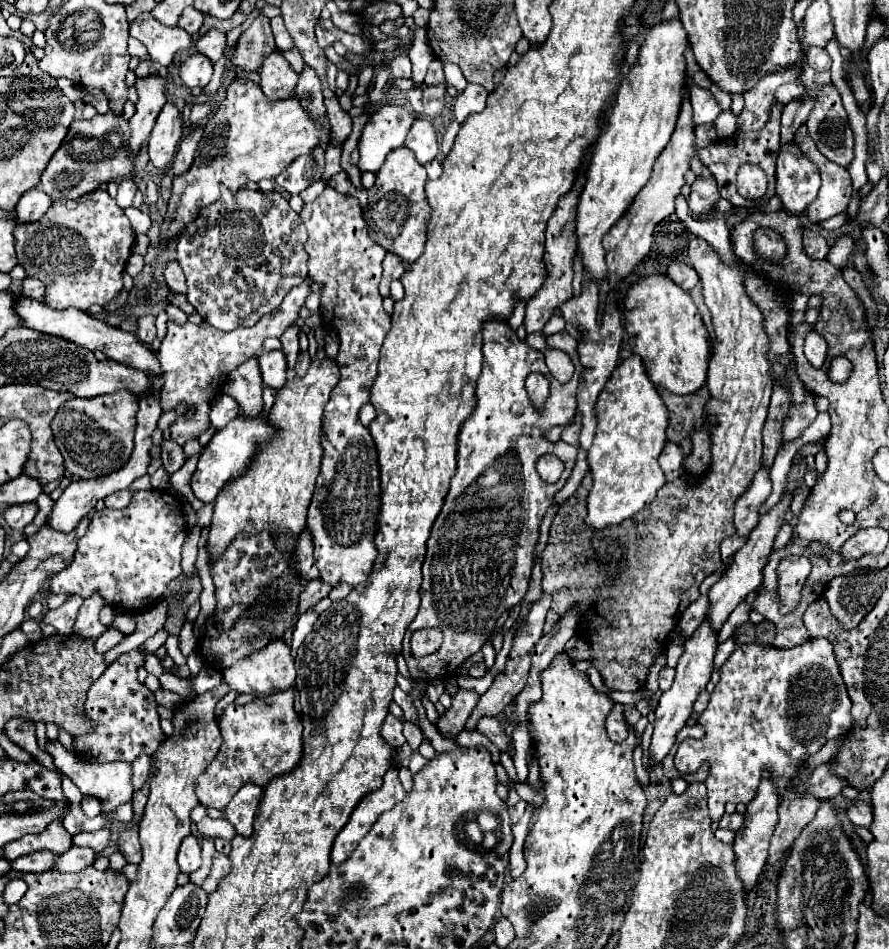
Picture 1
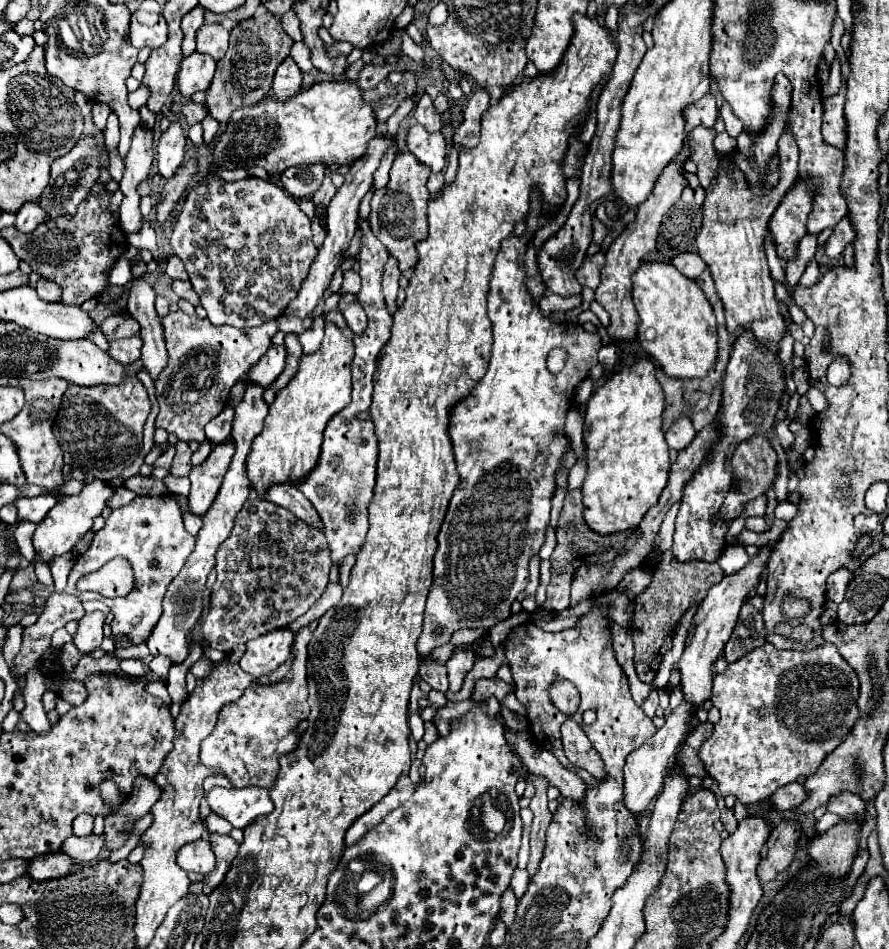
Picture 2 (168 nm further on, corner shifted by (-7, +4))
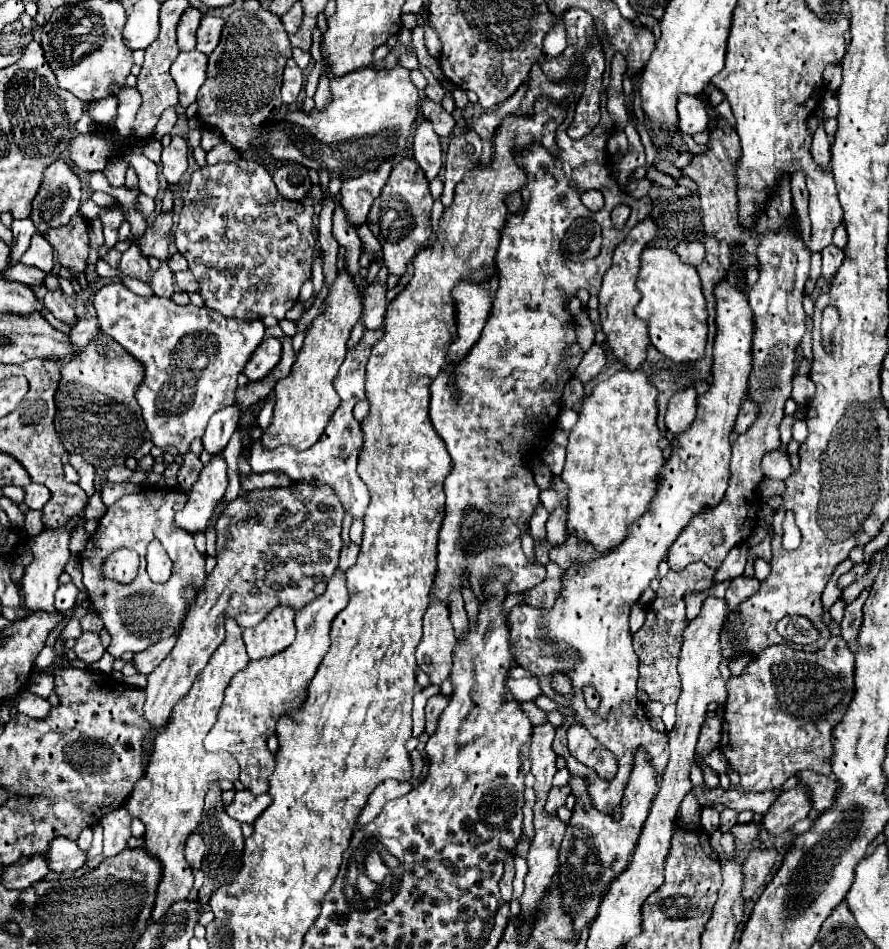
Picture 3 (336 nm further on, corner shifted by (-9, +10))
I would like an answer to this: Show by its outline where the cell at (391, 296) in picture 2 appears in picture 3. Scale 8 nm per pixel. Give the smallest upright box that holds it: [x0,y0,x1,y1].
[362,265,388,329]

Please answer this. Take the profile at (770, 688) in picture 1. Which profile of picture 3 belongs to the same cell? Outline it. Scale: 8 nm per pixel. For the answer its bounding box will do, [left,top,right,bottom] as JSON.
[720,637,854,791]

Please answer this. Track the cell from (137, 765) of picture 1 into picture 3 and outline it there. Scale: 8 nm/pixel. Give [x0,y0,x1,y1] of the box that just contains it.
[100,807,130,857]

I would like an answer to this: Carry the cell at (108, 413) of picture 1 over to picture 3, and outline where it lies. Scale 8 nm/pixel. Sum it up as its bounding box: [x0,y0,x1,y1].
[56,333,146,469]

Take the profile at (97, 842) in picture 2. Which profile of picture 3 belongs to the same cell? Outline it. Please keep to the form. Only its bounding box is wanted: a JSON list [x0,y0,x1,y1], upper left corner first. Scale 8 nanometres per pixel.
[46,837,86,873]

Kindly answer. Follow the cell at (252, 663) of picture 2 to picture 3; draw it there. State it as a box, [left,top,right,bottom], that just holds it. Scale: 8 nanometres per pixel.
[242,605,296,659]

